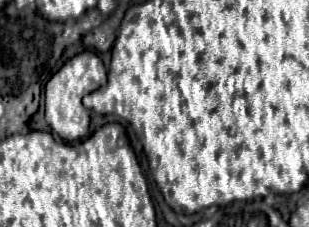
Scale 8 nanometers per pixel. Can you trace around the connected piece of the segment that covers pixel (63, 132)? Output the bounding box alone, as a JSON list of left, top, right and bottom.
[45,50,107,142]

